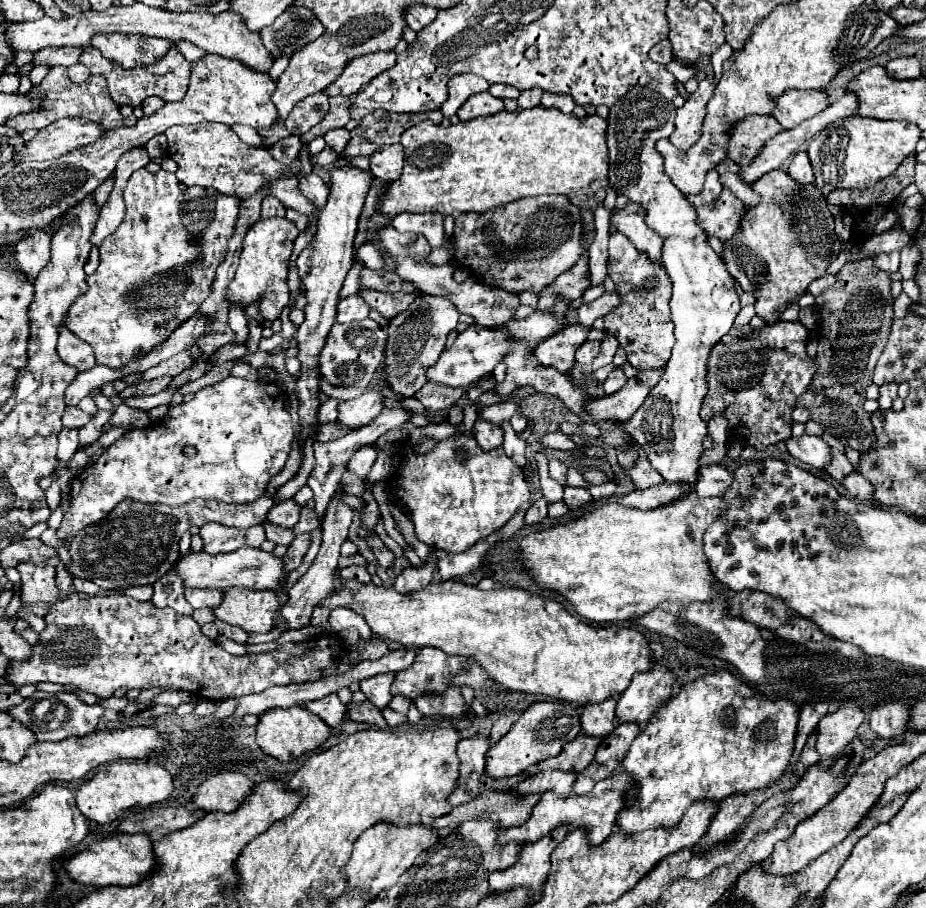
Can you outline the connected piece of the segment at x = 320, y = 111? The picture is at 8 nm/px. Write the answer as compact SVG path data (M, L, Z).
M315 93L315 95L309 95L305 97L303 101L299 101L291 115L287 117L285 121L285 127L289 129L289 133L295 133L295 135L303 135L307 133L313 125L321 123L325 113L329 109L329 97L325 93Z

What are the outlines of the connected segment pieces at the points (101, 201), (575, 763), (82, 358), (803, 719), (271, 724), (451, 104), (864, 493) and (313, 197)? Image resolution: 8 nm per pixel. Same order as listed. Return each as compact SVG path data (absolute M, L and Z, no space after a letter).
M113 177L105 179L105 181L95 189L95 201L97 201L97 205L99 205L99 207L103 207L103 205L105 205L105 201L109 199L111 189L113 189Z
M577 735L569 745L565 745L565 749L557 755L538 764L539 771L549 769L563 769L563 771L575 771L579 773L581 769L585 769L597 751L597 745L601 745L601 737L589 737L589 735Z
M61 325L57 353L65 363L73 365L77 371L87 371L95 365L93 349L85 341L77 339L77 335L69 333L69 329L65 329L65 325Z
M819 701L819 703L811 703L811 705L805 705L801 709L801 717L799 717L799 727L797 727L797 739L795 739L795 751L793 751L793 757L791 757L791 763L795 763L801 755L801 749L807 741L807 737L813 733L813 729L817 727L819 719L827 713L827 703L825 701Z
M305 707L271 709L269 713L263 713L259 717L259 723L255 729L257 729L257 745L267 755L279 761L293 761L307 751L315 751L329 739L329 727L315 713L309 713L309 709Z
M465 73L465 75L451 77L447 89L449 89L449 97L441 107L441 113L445 115L445 119L453 117L457 113L457 109L467 101L467 97L471 97L475 93L481 93L481 91L487 91L489 83L483 77Z
M857 471L849 473L849 477L845 477L845 481L841 481L841 485L845 487L847 495L851 495L853 499L873 501L873 485L863 475L859 475Z
M315 173L299 177L299 189L317 209L321 209L325 205L327 195L329 195L329 187Z

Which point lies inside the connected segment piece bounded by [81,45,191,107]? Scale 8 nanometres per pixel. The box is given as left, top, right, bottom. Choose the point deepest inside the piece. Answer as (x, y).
(167, 78)

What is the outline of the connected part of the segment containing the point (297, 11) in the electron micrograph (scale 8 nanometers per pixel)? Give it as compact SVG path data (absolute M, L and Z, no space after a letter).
M291 5L273 25L261 31L265 49L273 59L281 55L291 55L297 49L305 47L309 41L315 41L325 33L325 27L311 9L303 5Z

